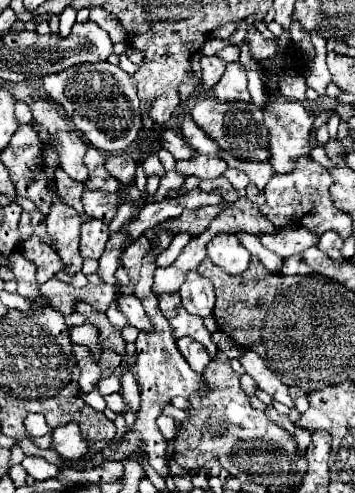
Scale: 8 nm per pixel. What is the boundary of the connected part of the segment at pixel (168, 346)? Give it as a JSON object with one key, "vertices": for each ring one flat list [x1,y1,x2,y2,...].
{"vertices":[[149,251,143,259,143,267,141,267,141,277,139,277,139,283,137,283,137,297,141,299,149,319,153,321,155,325,155,331,153,333,145,333,141,331,135,345,137,345,137,363,135,363,135,369,133,369,136,379,141,389,141,409,135,417,135,425,125,433,125,441,121,445,117,445,115,449,119,449,121,457,131,457,131,455,141,455,141,441,145,441,145,455,149,459,149,465,157,471,159,477,167,477,169,475,169,465,167,465,167,439,161,435,161,431,157,429,157,423,155,419,161,415,163,409,159,407,165,407,173,397,181,395,181,397,193,397,193,395,205,395,209,391,209,387,205,385,205,379,201,373,195,373,187,361,183,359,183,355,179,353,177,345,175,345,175,337,173,337,173,331,171,331,171,325,169,321,163,317,163,313,159,311,159,305,157,305,157,297,153,295,151,291,151,285,153,285,153,271,155,271,155,251]]}

